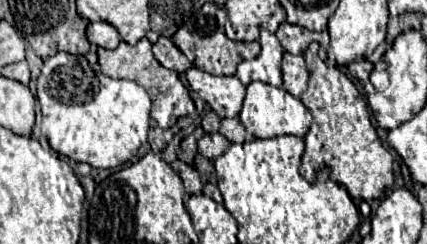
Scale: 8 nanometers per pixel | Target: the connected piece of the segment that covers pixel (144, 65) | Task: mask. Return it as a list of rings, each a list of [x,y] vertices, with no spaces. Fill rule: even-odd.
[[[141,38],[135,46],[129,46],[127,42],[121,42],[115,50],[105,50],[105,48],[99,48],[97,50],[97,56],[99,56],[99,66],[101,66],[101,72],[105,76],[111,76],[111,78],[125,78],[125,80],[133,80],[137,82],[139,86],[143,86],[147,90],[147,94],[151,96],[153,100],[153,108],[151,108],[151,118],[161,126],[161,128],[171,128],[177,118],[181,116],[187,116],[187,114],[194,115],[196,113],[196,107],[189,94],[189,90],[185,88],[185,84],[179,80],[179,74],[173,72],[173,70],[167,70],[163,68],[153,52],[151,52],[151,42],[147,38]]]

